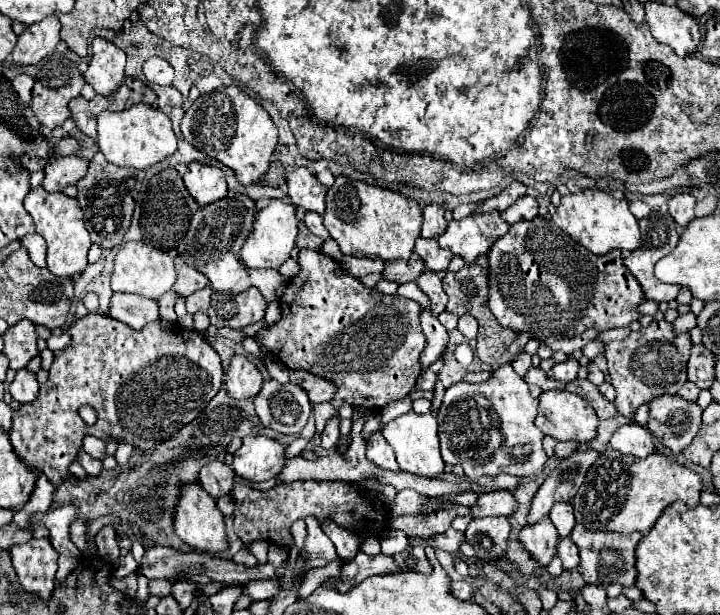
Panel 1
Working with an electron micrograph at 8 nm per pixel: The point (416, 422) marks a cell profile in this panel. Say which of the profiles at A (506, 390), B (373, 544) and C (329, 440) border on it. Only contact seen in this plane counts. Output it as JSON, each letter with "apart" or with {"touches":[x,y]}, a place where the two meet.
{"A":{"touches":[438,439]},"B":"apart","C":"apart"}

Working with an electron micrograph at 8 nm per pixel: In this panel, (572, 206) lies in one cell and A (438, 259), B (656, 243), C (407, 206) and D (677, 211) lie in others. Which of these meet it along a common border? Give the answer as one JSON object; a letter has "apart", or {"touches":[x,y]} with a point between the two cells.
{"A":"apart","B":{"touches":[640,239]},"C":"apart","D":"apart"}

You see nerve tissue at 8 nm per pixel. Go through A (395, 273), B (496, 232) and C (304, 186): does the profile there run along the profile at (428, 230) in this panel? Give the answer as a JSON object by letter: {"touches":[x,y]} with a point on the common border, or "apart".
{"A":"apart","B":{"touches":[444,232]},"C":"apart"}

